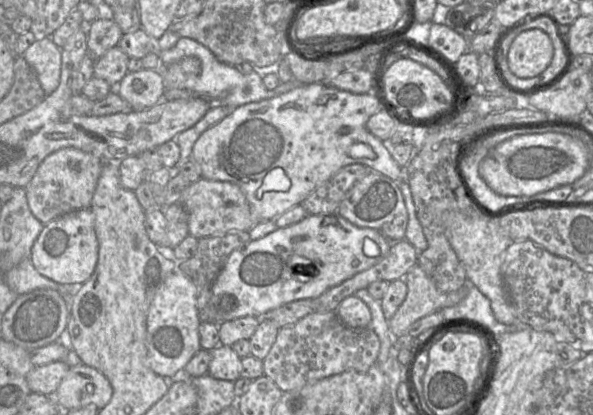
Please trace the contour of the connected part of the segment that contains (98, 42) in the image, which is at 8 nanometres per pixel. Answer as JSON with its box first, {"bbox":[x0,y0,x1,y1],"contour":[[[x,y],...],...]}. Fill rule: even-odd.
{"bbox":[86,18,124,59],"contour":[[[98,18],[86,24],[88,53],[99,59],[108,50],[118,46],[124,35],[119,25],[112,19]]]}

